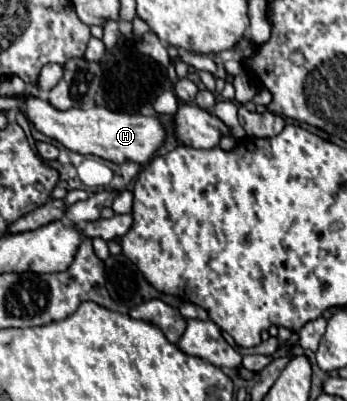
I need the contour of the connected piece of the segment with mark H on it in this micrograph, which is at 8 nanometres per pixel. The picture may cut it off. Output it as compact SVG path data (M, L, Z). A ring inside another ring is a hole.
M29 98L27 100L27 118L35 124L39 132L43 132L49 138L55 138L65 148L79 152L79 154L91 154L99 156L103 160L111 160L115 164L123 164L125 160L147 164L153 154L165 144L167 130L163 122L157 116L129 116L121 112L111 112L107 108L71 108L71 110L55 110L49 102L41 98Z

